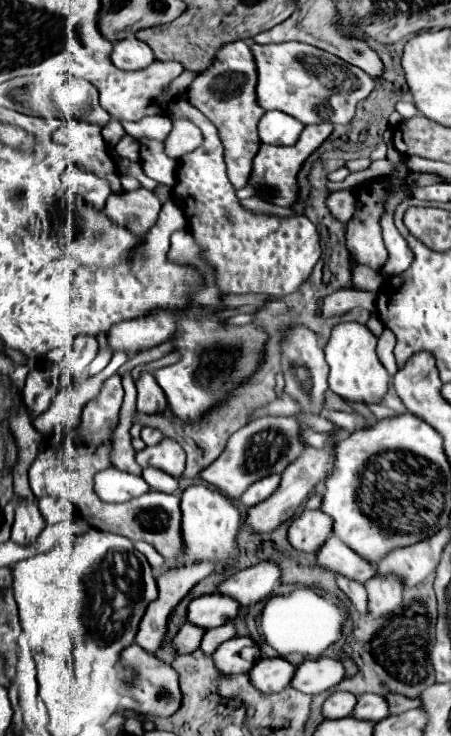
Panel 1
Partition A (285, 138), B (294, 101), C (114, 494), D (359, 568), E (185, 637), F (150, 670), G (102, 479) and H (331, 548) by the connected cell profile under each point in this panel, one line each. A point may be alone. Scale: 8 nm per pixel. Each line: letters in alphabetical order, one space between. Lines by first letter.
A
B
C G
D H
E
F

